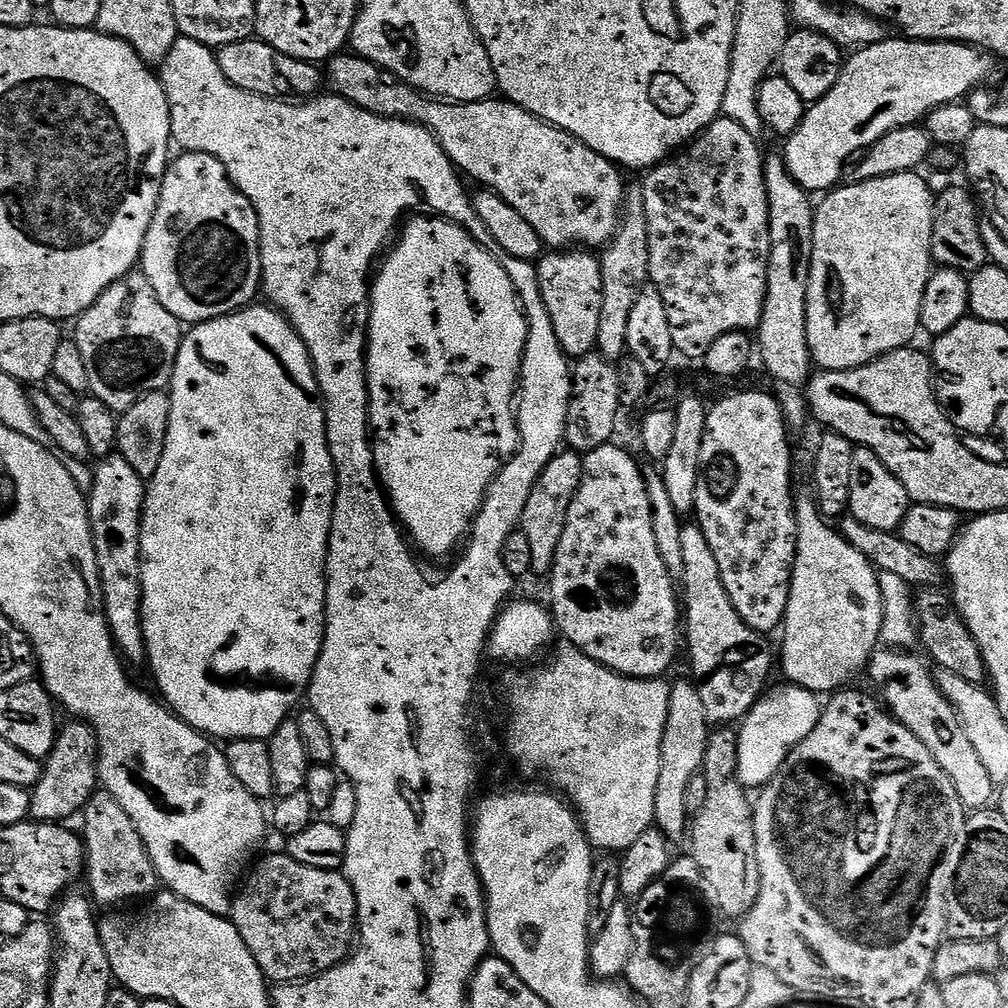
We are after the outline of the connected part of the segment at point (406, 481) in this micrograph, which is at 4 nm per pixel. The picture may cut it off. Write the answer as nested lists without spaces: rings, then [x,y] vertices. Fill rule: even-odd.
[[[432,214],[413,215],[408,225],[403,225],[399,233],[400,241],[396,249],[388,256],[384,265],[379,265],[370,284],[370,303],[372,312],[368,316],[368,422],[372,442],[372,456],[376,460],[376,475],[380,487],[384,489],[388,503],[399,523],[406,529],[411,543],[421,548],[428,556],[444,556],[456,548],[456,543],[469,535],[472,522],[480,513],[484,496],[492,484],[492,479],[499,474],[520,445],[520,431],[516,425],[514,397],[518,392],[520,367],[526,346],[528,317],[516,295],[514,286],[502,270],[499,262],[478,243],[465,228],[451,220],[437,218]]]

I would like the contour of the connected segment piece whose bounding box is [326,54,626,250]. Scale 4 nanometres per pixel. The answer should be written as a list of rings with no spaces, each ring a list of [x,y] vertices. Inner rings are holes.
[[[337,54],[327,61],[326,80],[332,83],[331,91],[335,95],[343,96],[362,110],[375,116],[410,120],[430,129],[457,169],[465,177],[473,176],[487,191],[496,192],[510,202],[510,206],[514,206],[514,210],[518,210],[518,214],[538,230],[540,239],[549,249],[568,250],[573,246],[583,246],[588,250],[600,250],[608,245],[620,227],[626,191],[626,180],[620,177],[621,169],[566,130],[530,114],[511,100],[489,98],[458,104],[429,98],[411,84],[397,80],[394,73],[385,72],[355,54]]]

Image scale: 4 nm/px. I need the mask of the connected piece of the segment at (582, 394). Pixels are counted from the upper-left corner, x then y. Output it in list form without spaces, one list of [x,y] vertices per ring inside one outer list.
[[[593,350],[579,357],[571,369],[572,397],[566,414],[564,444],[573,452],[587,454],[598,450],[598,446],[609,443],[616,432],[616,419],[622,413],[618,370],[613,361]]]

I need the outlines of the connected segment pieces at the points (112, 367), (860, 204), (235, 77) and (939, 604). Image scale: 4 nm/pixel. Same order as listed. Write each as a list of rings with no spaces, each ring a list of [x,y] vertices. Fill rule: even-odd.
[[[133,270],[111,284],[94,306],[80,315],[74,327],[74,339],[86,361],[86,375],[90,378],[88,392],[106,402],[112,412],[122,413],[134,406],[138,398],[171,385],[182,325],[162,302],[158,302],[154,286],[150,286],[143,271]]]
[[[903,172],[902,174],[890,174],[886,178],[874,178],[859,182],[848,182],[835,190],[829,191],[819,201],[815,209],[814,238],[812,239],[812,265],[810,266],[810,278],[808,279],[808,293],[806,294],[806,338],[808,349],[812,355],[812,363],[817,369],[829,372],[841,372],[868,364],[871,360],[877,360],[879,356],[885,356],[887,352],[893,352],[899,348],[909,347],[921,331],[920,311],[922,310],[922,294],[926,294],[926,282],[933,274],[934,261],[932,259],[932,223],[934,222],[934,192],[928,189],[926,181],[916,172]]]
[[[259,38],[230,42],[226,46],[222,46],[216,52],[216,61],[222,70],[222,74],[226,74],[226,78],[231,84],[238,86],[238,90],[246,90],[250,94],[288,98],[291,97],[291,92],[301,92],[304,95],[301,97],[312,98],[321,91],[322,72],[321,69],[320,72],[316,69],[319,67],[313,61],[299,61],[300,72],[295,72],[292,68],[283,68],[280,65],[282,60],[278,53],[267,42]]]
[[[924,590],[915,597],[914,619],[918,625],[918,640],[928,651],[927,659],[933,665],[943,666],[947,671],[966,678],[971,684],[983,685],[986,680],[984,659],[980,656],[978,642],[970,634],[959,612],[950,607],[947,595],[940,590]],[[949,608],[949,609],[948,609]],[[932,660],[933,661],[932,661]],[[936,663],[936,664],[935,664]]]

